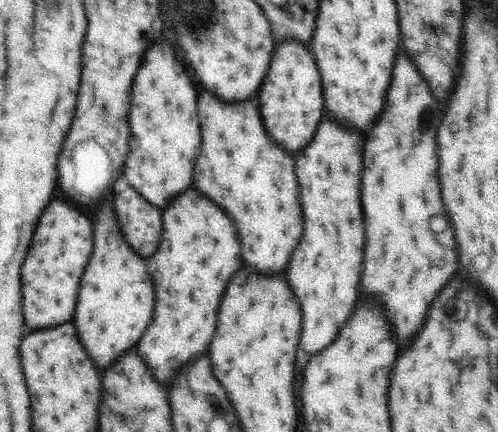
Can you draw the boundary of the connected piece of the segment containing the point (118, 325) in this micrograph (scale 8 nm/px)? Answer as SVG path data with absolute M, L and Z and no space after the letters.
M117 190L113 191L113 195L95 213L93 255L85 267L75 309L75 327L81 343L97 361L99 369L109 367L121 353L139 343L151 323L155 307L155 289L151 277L147 275L147 259L137 255L121 233L114 210L116 193Z

